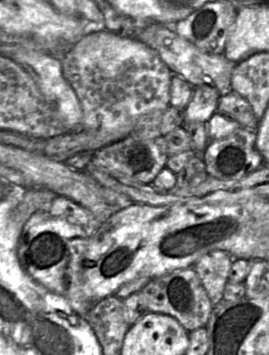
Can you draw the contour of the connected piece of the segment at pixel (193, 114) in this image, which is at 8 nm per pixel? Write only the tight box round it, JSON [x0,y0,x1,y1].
[183,85,221,124]

